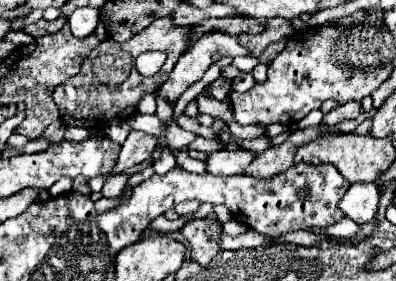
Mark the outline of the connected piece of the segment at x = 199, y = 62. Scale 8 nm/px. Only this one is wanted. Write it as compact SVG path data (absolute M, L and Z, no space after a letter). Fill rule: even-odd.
M206 32L194 46L176 62L164 86L160 86L160 96L168 102L180 98L180 94L194 82L198 82L204 72L222 58L250 56L252 52L238 42L238 34L226 32Z

